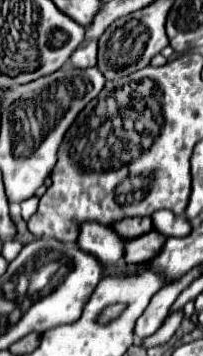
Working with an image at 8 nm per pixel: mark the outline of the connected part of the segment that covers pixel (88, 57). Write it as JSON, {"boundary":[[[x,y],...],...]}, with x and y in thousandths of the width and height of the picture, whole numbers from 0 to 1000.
{"boundary":[[[443,115],[433,126],[384,132],[355,149],[345,171],[355,171],[365,188],[463,188],[473,183],[473,154],[483,154],[483,126],[473,126],[473,115]]]}

